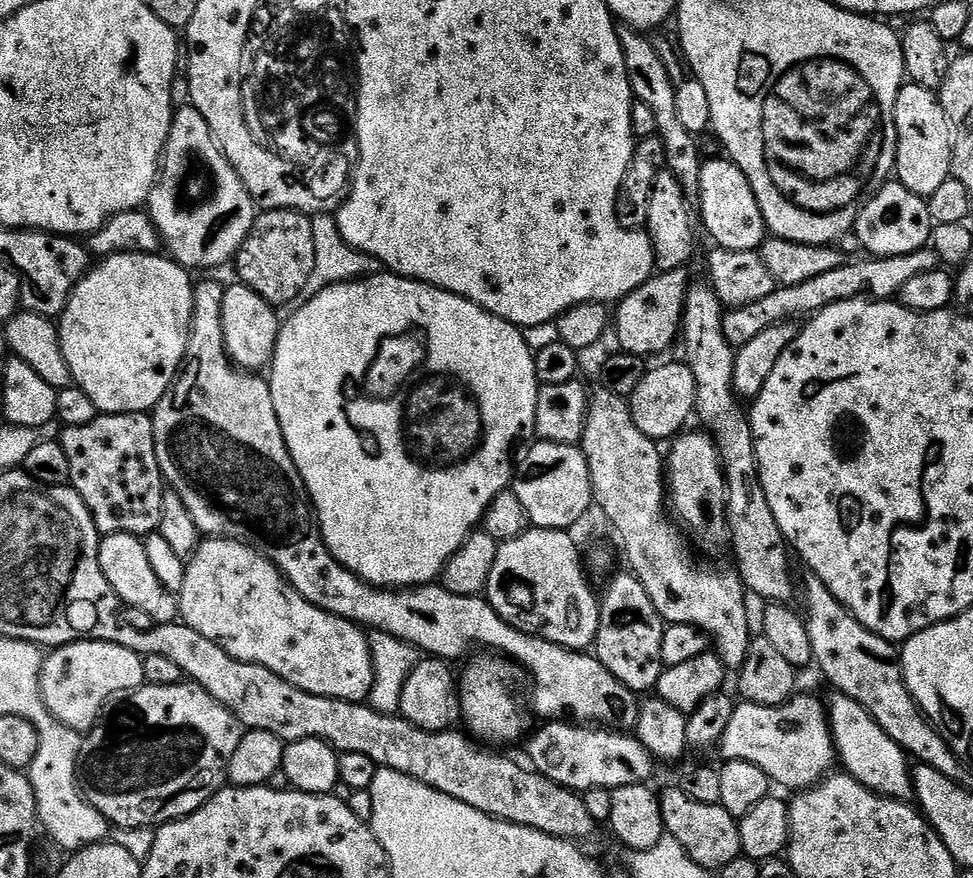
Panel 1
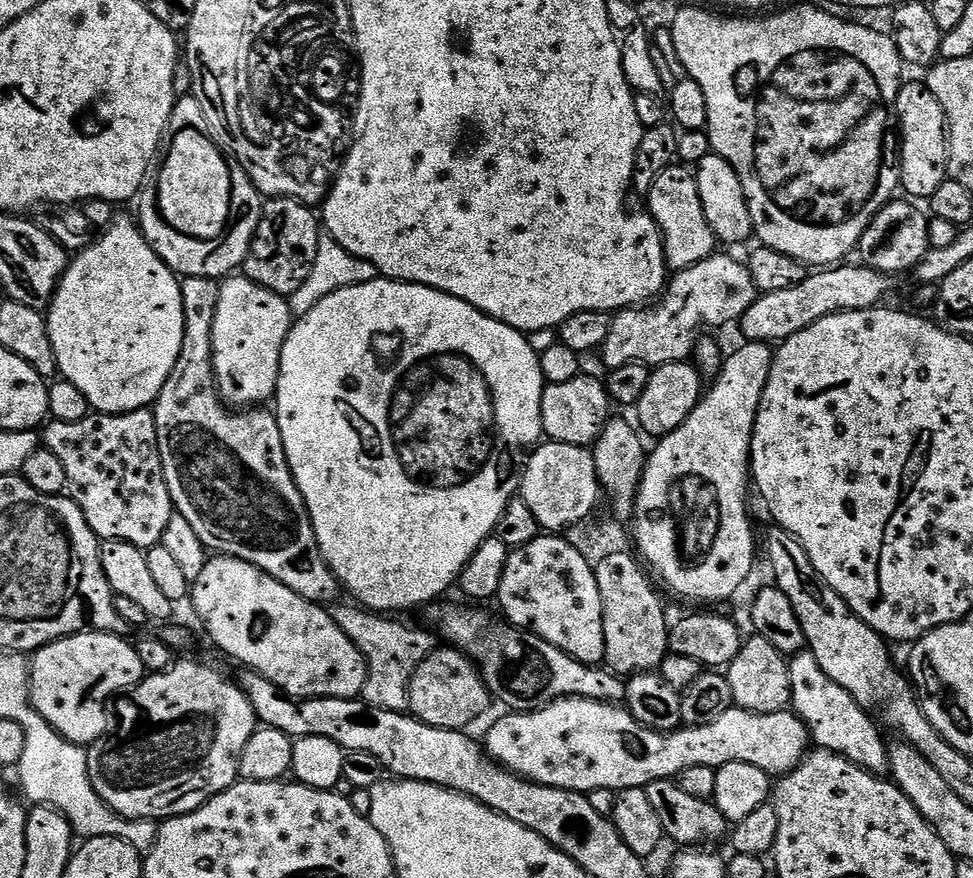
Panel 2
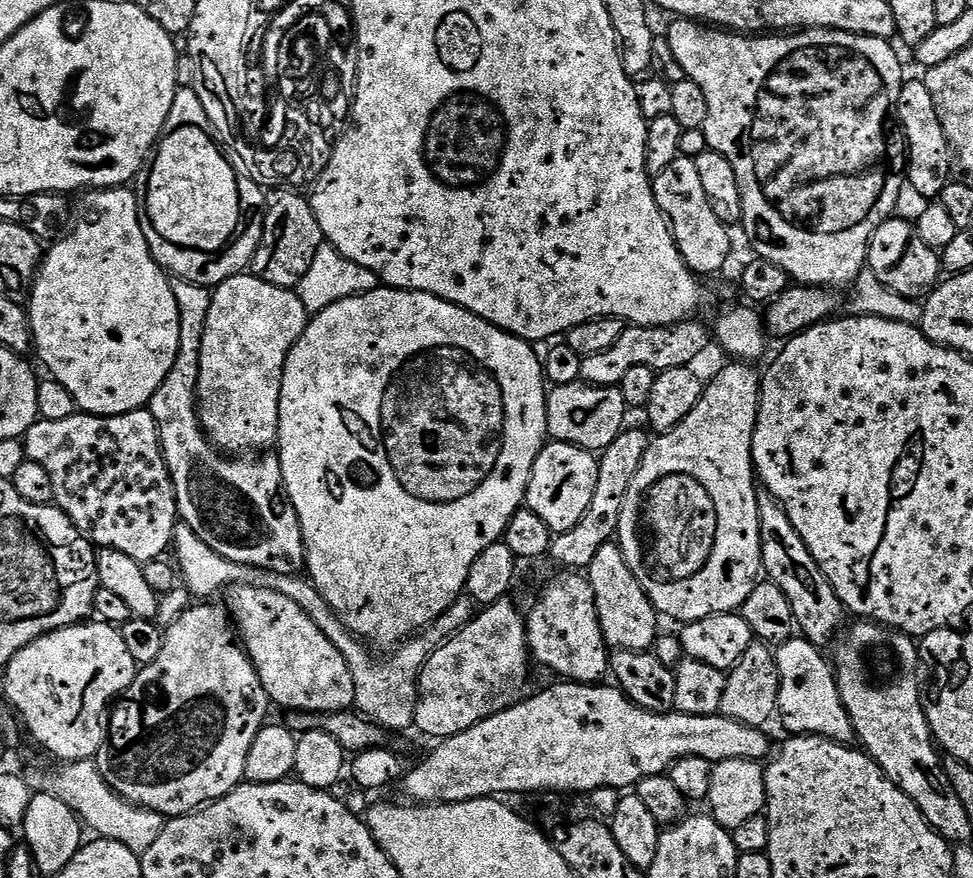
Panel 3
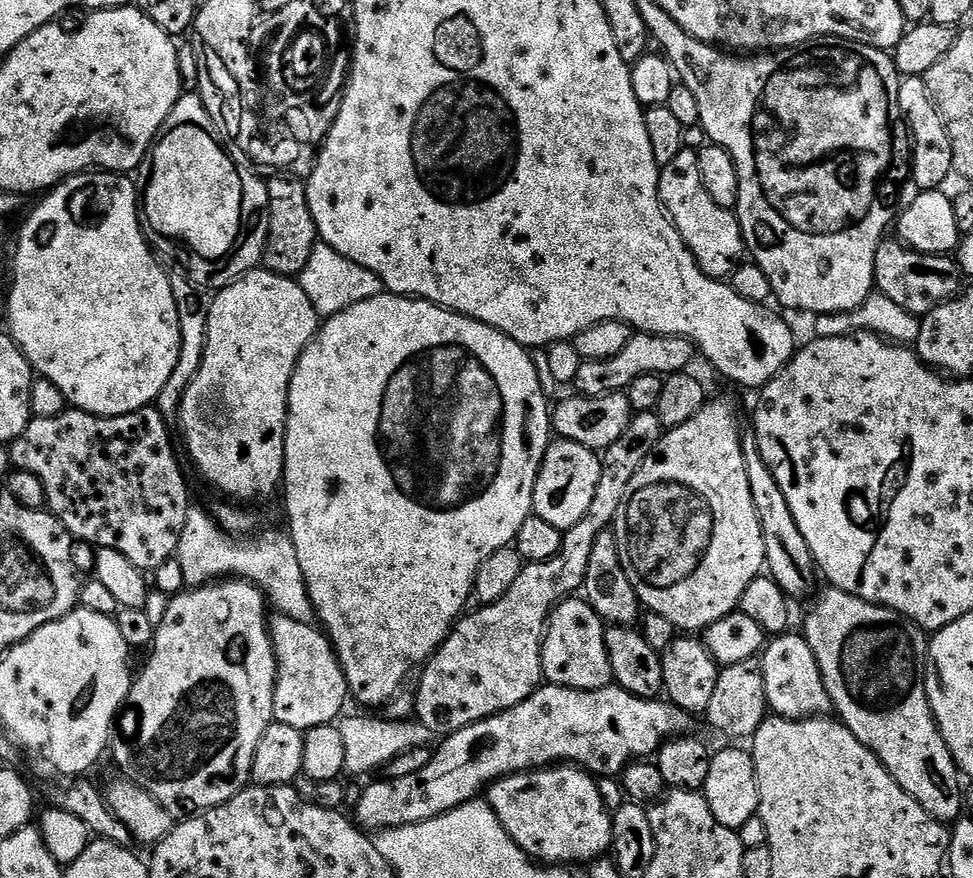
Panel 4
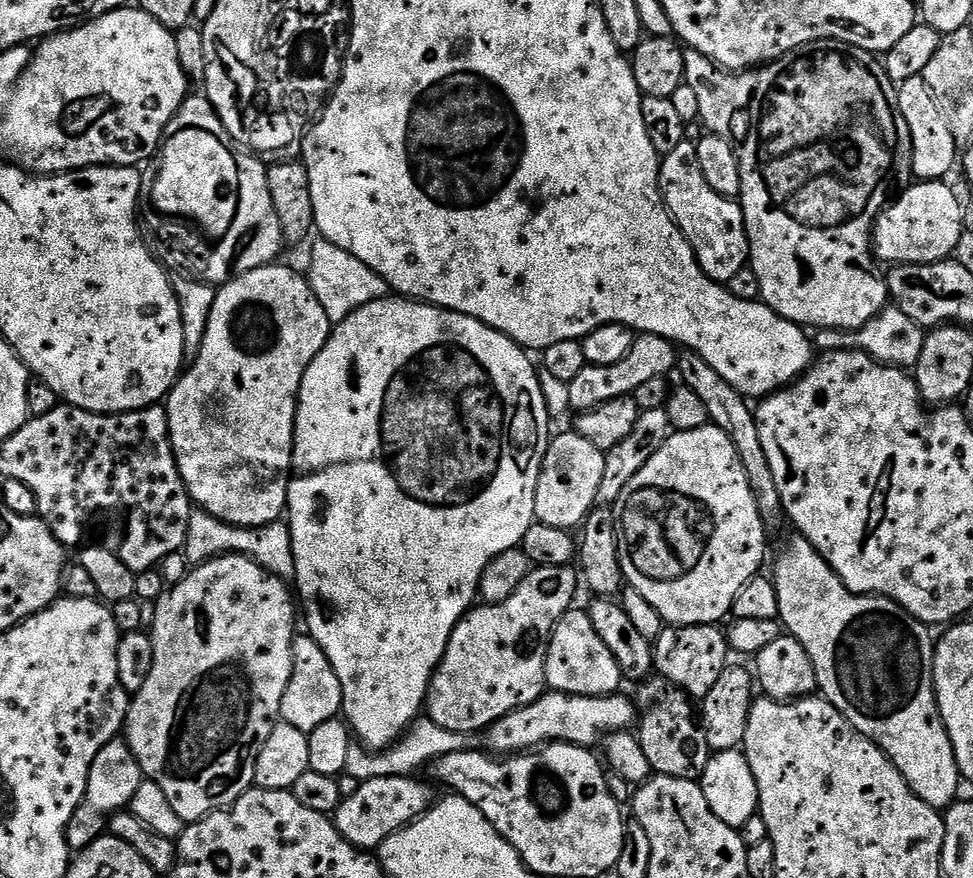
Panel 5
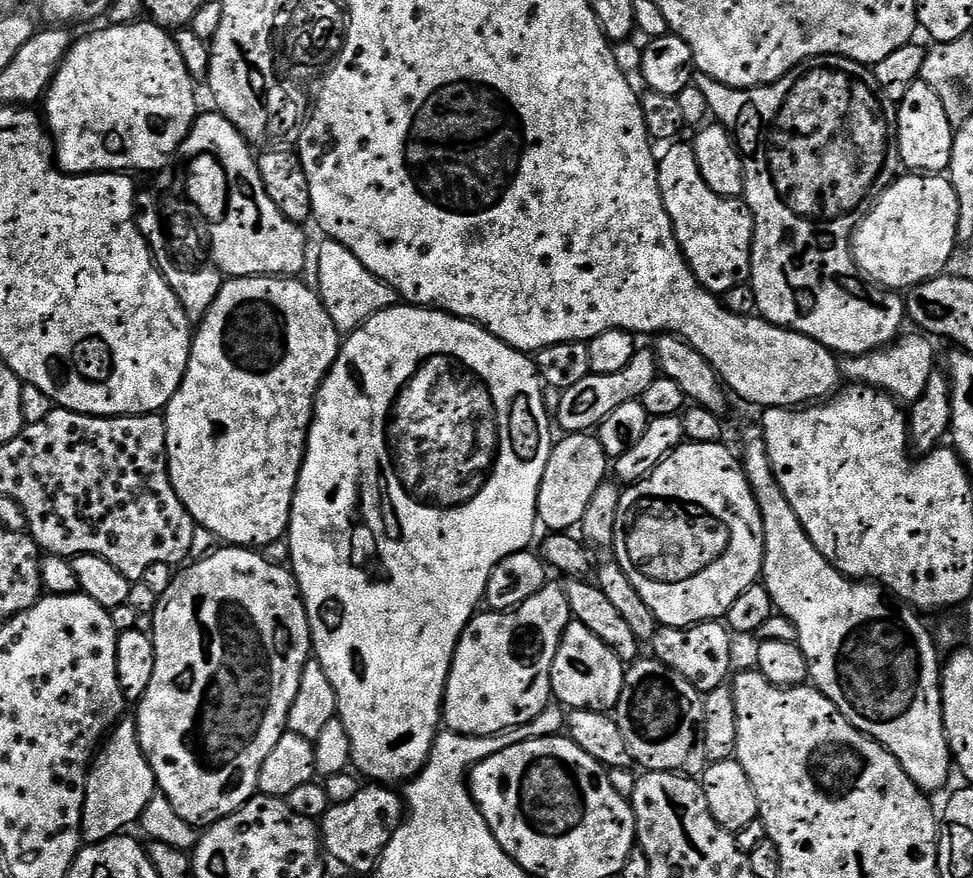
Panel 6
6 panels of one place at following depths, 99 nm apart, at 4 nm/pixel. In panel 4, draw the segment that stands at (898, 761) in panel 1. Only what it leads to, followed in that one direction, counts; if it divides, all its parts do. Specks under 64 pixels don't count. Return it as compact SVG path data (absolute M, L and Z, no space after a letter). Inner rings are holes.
M781 634L767 641L760 665L762 678L766 682L766 698L769 709L775 715L788 720L810 720L823 717L833 711L832 699L824 685L814 650L806 643L803 635Z

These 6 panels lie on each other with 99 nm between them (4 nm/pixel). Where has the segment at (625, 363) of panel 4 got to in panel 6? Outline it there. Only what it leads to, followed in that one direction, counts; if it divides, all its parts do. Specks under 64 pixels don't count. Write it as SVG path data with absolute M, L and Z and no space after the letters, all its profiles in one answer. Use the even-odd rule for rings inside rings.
M637 350L634 358L630 358L630 366L618 370L615 374L598 374L592 372L582 382L577 382L575 386L563 389L559 393L560 405L554 408L554 420L557 425L564 427L565 433L573 432L591 433L599 429L600 423L606 418L606 414L618 410L622 402L640 400L646 394L650 382L654 382L658 375L658 365L656 363L655 351Z

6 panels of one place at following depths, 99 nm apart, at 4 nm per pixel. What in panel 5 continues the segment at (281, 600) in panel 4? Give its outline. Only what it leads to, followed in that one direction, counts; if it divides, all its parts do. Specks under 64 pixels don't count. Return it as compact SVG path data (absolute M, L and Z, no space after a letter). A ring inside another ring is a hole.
M194 510L186 526L186 542L182 551L189 565L192 566L205 564L208 560L216 559L217 556L235 554L247 556L249 560L260 564L271 576L277 576L279 580L288 582L294 576L292 532L284 522L267 524L261 528L233 528L232 525L214 518L209 512Z

